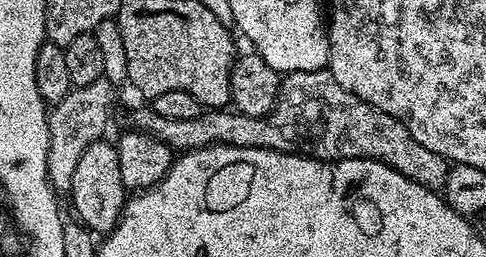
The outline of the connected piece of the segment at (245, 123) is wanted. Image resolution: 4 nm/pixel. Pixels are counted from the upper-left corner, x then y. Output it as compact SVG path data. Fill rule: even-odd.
M327 69L317 71L297 71L286 74L279 82L279 99L275 108L266 117L250 117L244 113L228 111L226 108L204 112L197 119L164 119L149 107L143 107L139 113L138 128L144 133L153 135L164 141L173 151L203 149L206 145L236 145L237 147L257 147L258 149L275 149L278 153L298 153L315 157L319 161L344 161L345 159L369 159L377 163L385 163L393 167L401 175L405 175L413 183L421 183L426 189L442 190L449 162L441 155L429 151L429 147L421 147L413 135L393 115L385 115L385 111L375 109L369 103L357 99Z

